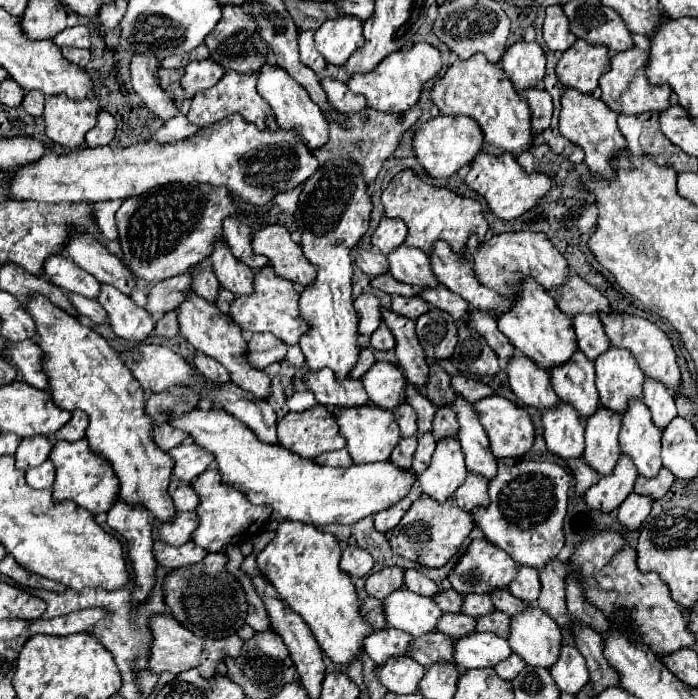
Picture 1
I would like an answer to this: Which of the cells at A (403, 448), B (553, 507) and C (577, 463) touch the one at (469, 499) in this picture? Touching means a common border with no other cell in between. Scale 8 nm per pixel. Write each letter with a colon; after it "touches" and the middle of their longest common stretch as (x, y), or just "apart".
A: apart
B: touches (488, 498)
C: apart

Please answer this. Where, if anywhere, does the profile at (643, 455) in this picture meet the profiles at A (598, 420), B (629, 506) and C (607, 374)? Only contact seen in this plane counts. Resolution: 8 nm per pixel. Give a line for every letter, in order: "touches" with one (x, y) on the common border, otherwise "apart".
A: touches (618, 434)
B: apart
C: touches (628, 402)

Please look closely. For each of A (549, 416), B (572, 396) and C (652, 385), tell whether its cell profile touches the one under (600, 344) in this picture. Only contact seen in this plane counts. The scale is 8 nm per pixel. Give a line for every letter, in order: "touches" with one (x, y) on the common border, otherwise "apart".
A: apart
B: touches (585, 354)
C: apart

